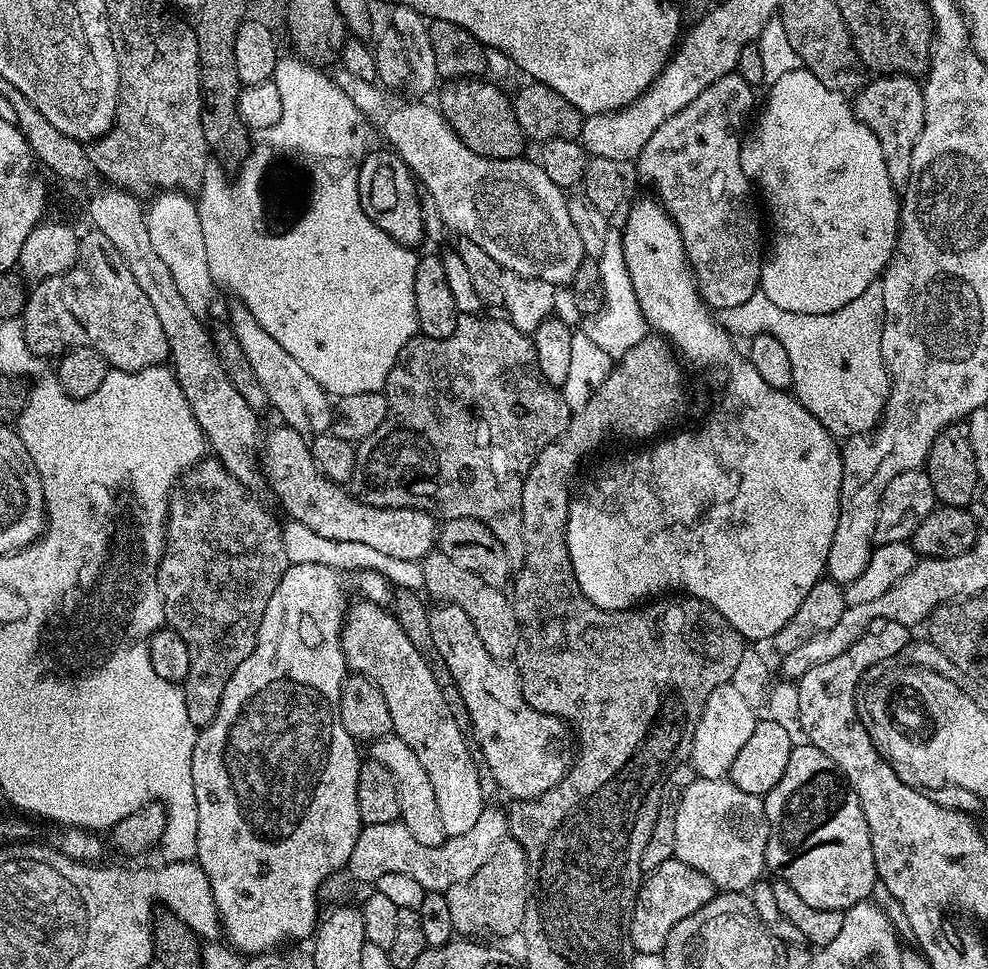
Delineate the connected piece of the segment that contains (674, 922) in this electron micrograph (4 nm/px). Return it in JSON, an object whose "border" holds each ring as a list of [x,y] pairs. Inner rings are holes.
{"border":[[[675,858],[662,862],[662,866],[658,866],[654,872],[647,873],[641,883],[640,895],[636,901],[636,908],[632,911],[630,922],[633,949],[646,952],[663,949],[667,932],[674,930],[674,926],[678,926],[678,922],[682,922],[684,916],[698,910],[701,904],[710,902],[717,892],[717,888],[708,878],[698,870],[686,866],[686,862]],[[680,884],[688,884],[688,892],[680,888]],[[687,896],[688,904],[683,904],[680,900],[686,899]]]}

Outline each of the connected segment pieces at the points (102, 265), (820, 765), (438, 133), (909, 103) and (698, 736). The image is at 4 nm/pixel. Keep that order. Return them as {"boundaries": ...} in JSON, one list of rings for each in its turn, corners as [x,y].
{"boundaries":[[[[97,230],[89,231],[80,236],[81,257],[78,263],[62,274],[39,281],[29,291],[28,303],[22,313],[26,346],[41,358],[59,358],[73,348],[95,348],[112,368],[123,372],[137,372],[151,364],[163,365],[169,359],[169,350],[157,312],[146,298],[145,291],[134,282],[122,254],[115,249],[110,238]]],[[[809,743],[793,747],[790,762],[786,762],[786,770],[783,771],[782,778],[778,778],[778,784],[774,786],[774,790],[766,793],[762,799],[764,801],[764,823],[768,830],[768,840],[764,843],[764,863],[767,871],[769,873],[773,872],[771,875],[775,879],[786,882],[786,886],[790,886],[808,905],[818,906],[822,910],[844,912],[849,908],[853,908],[855,904],[865,903],[871,897],[868,895],[871,894],[872,887],[877,887],[878,877],[874,866],[874,850],[870,846],[870,830],[866,826],[864,811],[858,802],[858,794],[854,794],[854,790],[847,780],[836,769],[835,762],[830,758],[826,758],[826,754],[822,754],[822,750],[818,750]]],[[[400,104],[397,108],[392,108],[384,116],[384,136],[389,140],[391,147],[406,162],[406,166],[410,169],[413,176],[422,185],[423,191],[432,195],[432,204],[436,207],[436,212],[440,215],[440,220],[452,232],[457,232],[457,237],[475,242],[478,246],[482,246],[482,250],[486,250],[486,254],[490,254],[490,258],[494,258],[494,262],[498,262],[498,266],[505,268],[513,276],[525,276],[526,278],[534,278],[535,280],[545,280],[557,286],[571,285],[575,277],[578,266],[582,264],[585,256],[582,239],[578,236],[578,230],[575,229],[574,222],[570,218],[570,210],[568,209],[568,199],[565,189],[554,186],[554,182],[550,182],[550,178],[546,178],[546,170],[542,170],[539,163],[528,161],[528,158],[517,158],[515,160],[495,160],[494,158],[482,158],[482,154],[474,154],[474,150],[470,150],[458,138],[458,134],[454,134],[454,130],[446,122],[446,118],[441,114],[439,107],[428,104]]],[[[880,74],[872,79],[855,93],[854,111],[857,118],[878,138],[893,186],[903,190],[910,178],[914,142],[918,142],[918,134],[922,134],[924,125],[924,90],[921,81],[910,76]]],[[[731,682],[713,690],[710,698],[706,698],[706,706],[698,718],[692,739],[690,765],[699,779],[723,780],[727,777],[734,758],[738,758],[738,750],[742,750],[750,734],[754,734],[754,726],[758,722],[756,714],[757,709],[734,690]]]]}

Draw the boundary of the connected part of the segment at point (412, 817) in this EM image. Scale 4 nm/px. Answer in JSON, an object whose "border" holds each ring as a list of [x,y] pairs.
{"border":[[[389,734],[381,740],[371,741],[371,759],[382,762],[386,770],[396,780],[398,786],[398,806],[400,807],[399,823],[410,830],[411,836],[422,842],[422,846],[438,846],[443,844],[446,837],[442,826],[442,816],[438,814],[438,802],[434,799],[434,786],[430,786],[430,774],[426,774],[426,769],[422,767],[422,762],[418,762],[418,754],[402,742],[402,738],[395,734]]]}

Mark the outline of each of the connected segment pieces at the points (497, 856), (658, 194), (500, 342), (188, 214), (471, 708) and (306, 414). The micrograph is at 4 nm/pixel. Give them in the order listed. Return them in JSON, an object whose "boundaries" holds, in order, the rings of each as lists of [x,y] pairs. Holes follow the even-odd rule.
{"boundaries":[[[[506,838],[472,877],[450,886],[446,895],[454,930],[461,937],[476,938],[479,932],[493,932],[496,936],[519,933],[530,903],[530,873],[522,846],[517,840]]],[[[733,74],[718,78],[718,82],[714,82],[714,86],[706,86],[706,90],[702,90],[702,94],[698,94],[698,98],[694,98],[686,110],[678,110],[674,118],[666,118],[666,122],[654,130],[650,142],[642,146],[640,155],[634,161],[641,178],[656,191],[653,192],[655,199],[659,200],[678,226],[688,263],[698,281],[700,296],[712,310],[742,306],[742,302],[746,302],[746,298],[760,288],[762,212],[757,197],[756,200],[752,197],[754,188],[740,161],[742,133],[748,111],[752,108],[752,92],[753,85],[747,84],[740,76]]],[[[460,315],[454,334],[450,334],[450,338],[445,340],[435,340],[429,336],[417,334],[413,336],[410,342],[406,342],[406,346],[402,346],[402,350],[390,370],[388,381],[384,383],[382,391],[387,400],[391,396],[412,396],[412,400],[416,400],[416,396],[424,396],[424,412],[420,412],[420,416],[392,416],[392,411],[386,410],[386,422],[382,422],[382,426],[378,430],[374,430],[374,434],[370,434],[370,438],[366,438],[363,442],[356,445],[356,464],[352,467],[350,491],[362,503],[369,504],[375,508],[413,508],[414,510],[429,512],[431,516],[437,517],[441,521],[453,520],[454,518],[474,518],[486,525],[495,536],[512,536],[516,546],[520,546],[524,542],[520,489],[516,486],[504,488],[504,483],[512,484],[516,479],[517,483],[525,475],[526,466],[531,465],[540,449],[545,448],[548,444],[553,444],[554,441],[563,436],[568,428],[568,423],[572,420],[574,408],[563,397],[559,387],[550,385],[544,380],[542,372],[538,368],[538,360],[535,357],[533,337],[527,332],[517,330],[506,318],[491,320],[490,317],[484,315]],[[492,396],[499,396],[499,398],[512,396],[512,400],[510,400],[512,404],[508,404],[508,402],[504,404],[503,401],[496,404]],[[518,396],[530,396],[528,412],[524,412],[524,404],[520,404],[520,408],[512,408],[514,402],[518,400]]],[[[165,190],[147,205],[146,215],[151,245],[170,270],[183,301],[196,316],[207,317],[216,300],[218,285],[210,274],[210,262],[206,258],[206,238],[202,234],[202,222],[197,201],[191,195],[175,190]]],[[[441,603],[439,606],[433,607],[428,613],[430,618],[430,635],[434,637],[434,646],[438,646],[438,654],[442,654],[442,659],[446,661],[446,670],[450,670],[450,674],[454,674],[454,682],[458,686],[458,690],[462,694],[462,702],[466,702],[466,710],[470,714],[470,722],[472,723],[470,732],[471,735],[476,735],[476,744],[475,747],[478,749],[480,747],[480,752],[482,755],[482,763],[486,766],[490,766],[490,774],[496,780],[497,789],[506,791],[512,795],[511,799],[513,801],[518,800],[535,800],[537,796],[546,794],[546,790],[550,790],[554,787],[557,782],[559,782],[563,777],[564,773],[568,771],[570,767],[570,753],[574,748],[574,740],[570,735],[570,729],[563,720],[559,720],[556,716],[551,716],[545,712],[539,712],[534,710],[534,706],[530,706],[526,702],[526,698],[522,694],[520,689],[520,675],[516,673],[515,667],[511,663],[496,660],[490,653],[486,650],[486,646],[482,642],[482,638],[478,638],[478,630],[474,630],[474,622],[470,622],[470,617],[467,616],[466,610],[462,610],[462,606],[457,604],[446,604]]],[[[236,302],[233,305],[232,318],[230,317],[233,333],[241,344],[241,352],[246,356],[246,361],[250,362],[251,369],[257,375],[257,382],[265,391],[271,407],[276,407],[277,414],[284,419],[281,421],[287,427],[305,434],[329,431],[334,404],[329,393],[325,392],[323,383],[310,378],[310,374],[306,374],[306,370],[298,366],[298,362],[294,362],[294,358],[290,358],[290,354],[286,354],[286,350],[278,346],[278,342],[270,338],[270,334],[266,334],[266,330],[262,330],[258,318],[254,318],[254,314],[250,314],[243,303]]]]}

